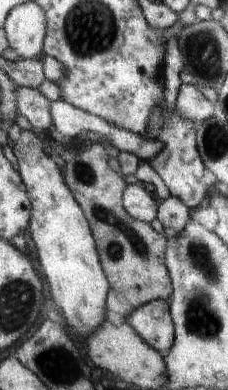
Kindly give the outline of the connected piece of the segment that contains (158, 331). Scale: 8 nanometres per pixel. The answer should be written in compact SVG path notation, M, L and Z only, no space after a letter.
M162 299L139 306L130 313L130 316L126 316L121 321L128 324L132 330L137 331L137 334L141 335L146 343L149 343L163 356L173 348L174 328L170 322L168 304Z

